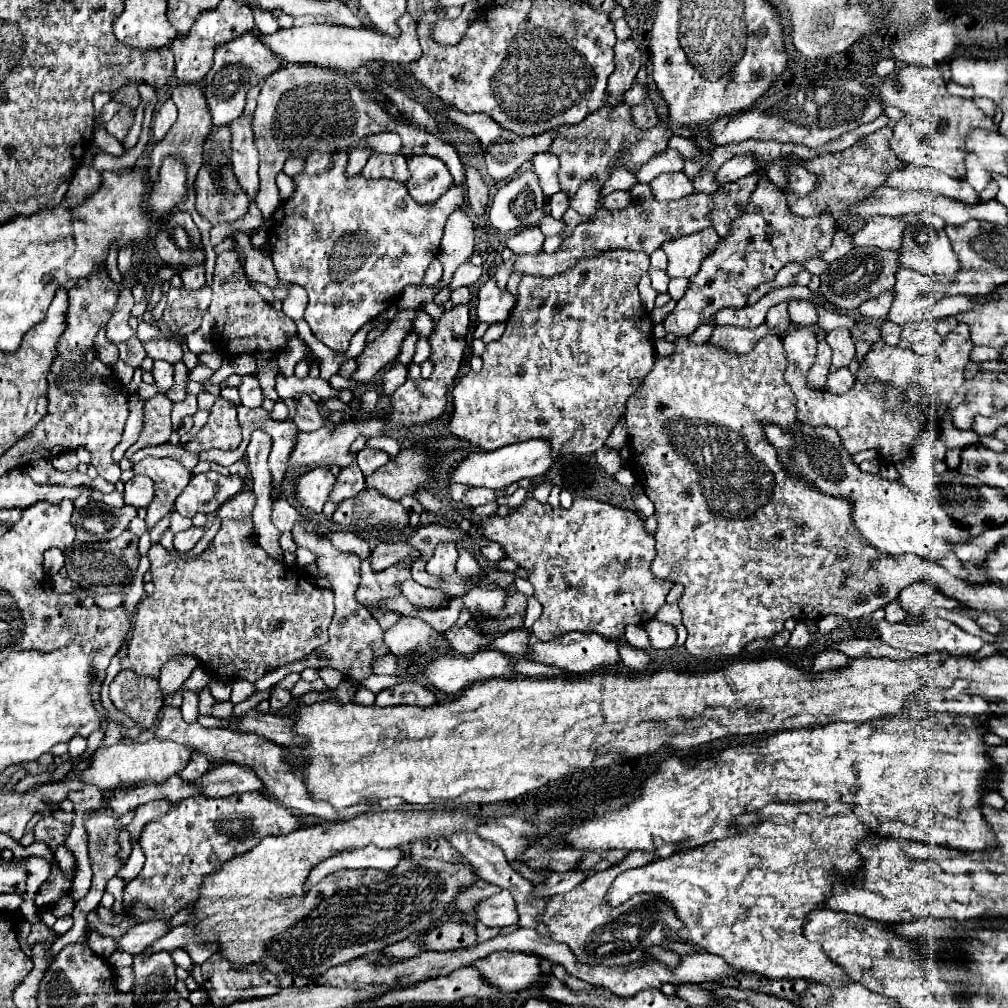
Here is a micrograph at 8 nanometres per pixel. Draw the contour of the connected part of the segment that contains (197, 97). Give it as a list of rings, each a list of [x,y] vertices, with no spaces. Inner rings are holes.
[[[190,83],[190,85],[176,85],[172,89],[172,101],[178,107],[178,119],[176,123],[170,127],[168,135],[162,141],[156,141],[152,151],[150,151],[150,175],[152,179],[156,179],[156,171],[162,163],[162,157],[166,155],[180,155],[184,159],[184,163],[188,165],[188,185],[194,183],[198,169],[202,167],[202,147],[206,137],[212,133],[214,125],[212,125],[212,115],[204,97],[204,87],[200,83]]]

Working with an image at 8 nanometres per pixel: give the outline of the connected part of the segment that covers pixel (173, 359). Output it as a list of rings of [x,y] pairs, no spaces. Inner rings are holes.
[[[152,339],[144,343],[144,349],[148,353],[148,357],[153,360],[164,360],[168,363],[178,363],[182,361],[182,347],[178,343],[174,343],[172,339]]]

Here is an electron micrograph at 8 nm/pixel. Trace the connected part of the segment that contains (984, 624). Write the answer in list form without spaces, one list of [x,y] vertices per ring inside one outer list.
[[[980,615],[978,619],[976,619],[976,623],[986,631],[986,633],[990,633],[990,635],[996,635],[996,633],[1000,633],[1002,631],[1002,623],[996,619],[996,617],[990,617],[990,615]]]

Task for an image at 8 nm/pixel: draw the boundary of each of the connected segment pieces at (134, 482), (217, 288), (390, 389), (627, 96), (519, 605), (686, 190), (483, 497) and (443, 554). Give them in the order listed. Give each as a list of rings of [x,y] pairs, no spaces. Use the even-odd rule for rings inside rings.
[[[136,475],[126,483],[124,501],[134,507],[146,507],[154,499],[154,481],[148,475]]]
[[[224,251],[217,256],[212,281],[212,303],[208,311],[214,317],[216,329],[222,337],[220,349],[228,355],[254,355],[262,351],[276,353],[286,347],[292,335],[296,335],[296,323],[266,303],[250,285],[236,251]]]
[[[394,363],[384,375],[382,375],[382,391],[386,395],[392,395],[404,381],[408,375],[408,367],[402,363]]]
[[[634,81],[632,87],[624,93],[622,103],[628,107],[634,107],[634,105],[644,103],[646,99],[648,99],[648,85],[638,85],[638,81]]]
[[[508,587],[508,599],[506,599],[506,609],[504,613],[500,615],[500,619],[508,617],[508,615],[514,615],[514,613],[520,613],[526,609],[526,595],[518,593],[514,587]]]
[[[684,171],[658,175],[656,179],[650,181],[650,187],[652,187],[652,193],[658,201],[682,199],[682,197],[694,193],[694,187],[692,187],[692,183],[690,183],[690,179],[686,177]]]
[[[478,487],[470,489],[466,493],[466,497],[462,499],[462,503],[466,503],[468,507],[478,507],[478,505],[492,503],[492,501],[496,501],[496,493],[494,491],[478,491]]]
[[[440,543],[426,563],[426,571],[430,575],[452,575],[458,561],[458,549],[456,543]]]

